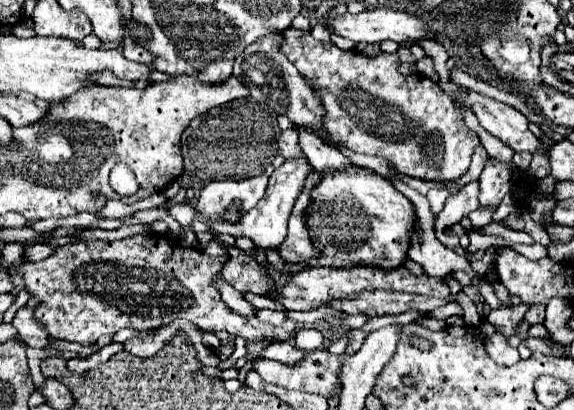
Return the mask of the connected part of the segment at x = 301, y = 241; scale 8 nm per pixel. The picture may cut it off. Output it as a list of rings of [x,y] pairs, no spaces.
[[[312,172],[312,176],[308,176],[308,184],[304,186],[304,192],[294,204],[292,216],[288,220],[288,234],[284,244],[280,246],[280,256],[286,262],[296,264],[296,262],[306,262],[312,256],[318,256],[318,250],[312,246],[308,238],[308,228],[304,222],[304,210],[308,206],[308,190],[312,188],[312,184],[316,184],[316,180],[320,180],[320,172]]]

